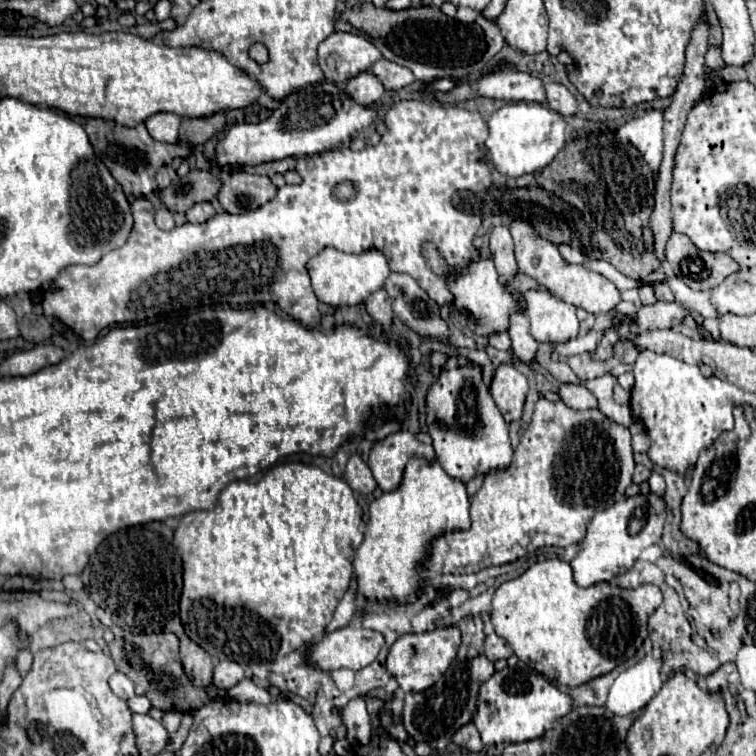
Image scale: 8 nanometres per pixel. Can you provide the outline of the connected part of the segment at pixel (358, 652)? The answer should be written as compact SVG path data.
M339 628L335 632L327 632L317 646L309 654L309 664L319 670L361 670L377 660L377 654L385 638L381 632L367 628Z

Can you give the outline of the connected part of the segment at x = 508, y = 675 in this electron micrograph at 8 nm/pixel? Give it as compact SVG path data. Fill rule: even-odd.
M503 668L495 672L479 688L477 714L473 724L477 726L483 744L511 744L541 738L553 722L567 716L573 710L573 698L557 690L539 672L529 672L523 668Z

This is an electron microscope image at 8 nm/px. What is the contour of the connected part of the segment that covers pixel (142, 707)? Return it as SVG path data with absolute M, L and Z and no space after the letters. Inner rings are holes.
M133 696L133 700L127 700L127 706L135 714L147 714L151 708L151 702L145 696Z

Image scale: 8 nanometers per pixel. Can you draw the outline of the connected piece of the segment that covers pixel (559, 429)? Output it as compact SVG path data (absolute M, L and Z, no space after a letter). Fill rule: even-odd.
M541 398L537 404L535 404L535 414L533 414L533 420L529 424L529 428L525 430L523 438L521 438L521 444L517 446L515 454L513 454L513 464L511 468L507 470L501 470L501 472L491 472L489 476L485 476L483 480L483 486L481 490L475 494L475 498L471 500L471 528L465 530L465 532L451 532L451 534L445 534L445 536L439 536L435 542L433 542L433 548L431 548L431 556L425 564L425 578L433 576L435 574L475 574L483 568L489 568L489 566L501 566L501 564L509 564L509 562L515 562L517 558L529 554L529 552L535 552L539 548L545 548L545 546L561 546L561 548L567 548L571 544L577 544L583 540L585 536L585 528L589 524L589 520L601 512L601 510L607 510L611 508L615 502L621 502L625 498L625 488L631 484L631 476L633 476L633 468L635 468L635 462L633 462L633 450L631 450L631 434L629 434L629 428L625 426L619 426L615 424L613 420L609 420L607 416L603 416L599 410L571 410L567 408L561 400L559 402L549 402L545 398Z

